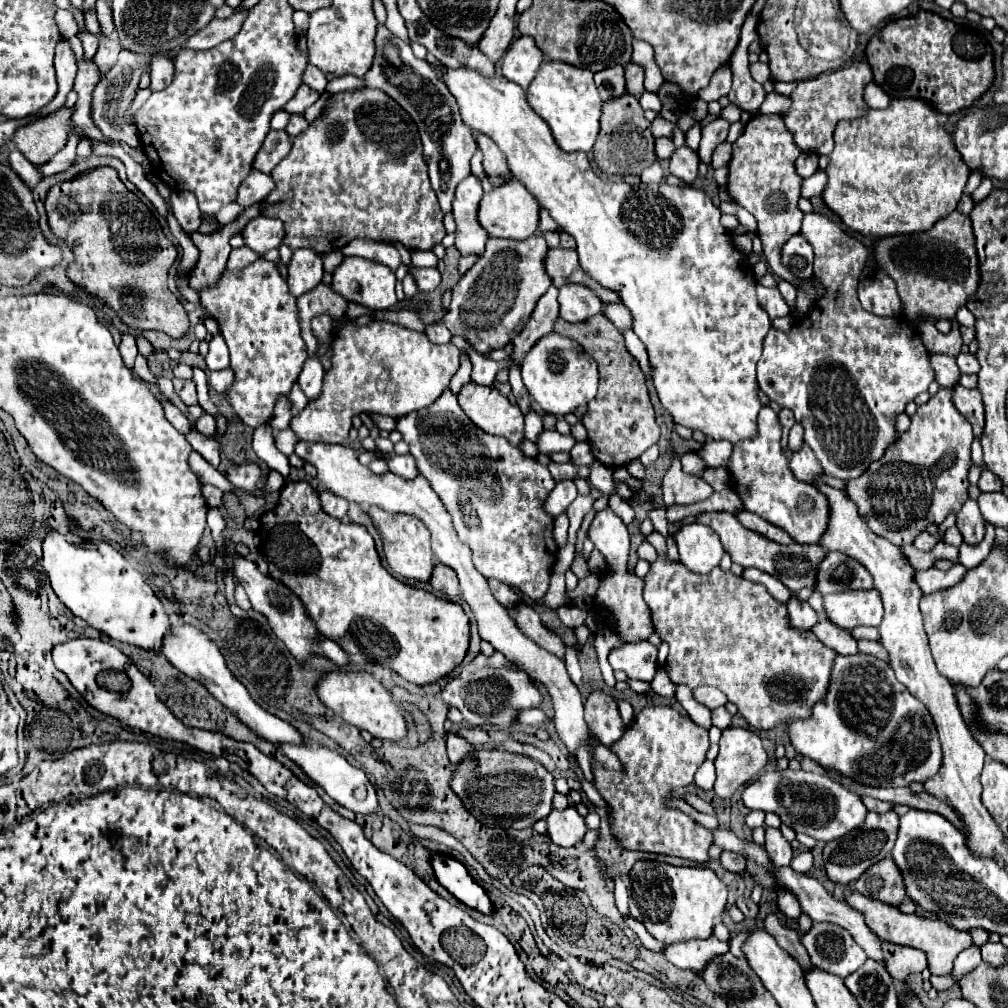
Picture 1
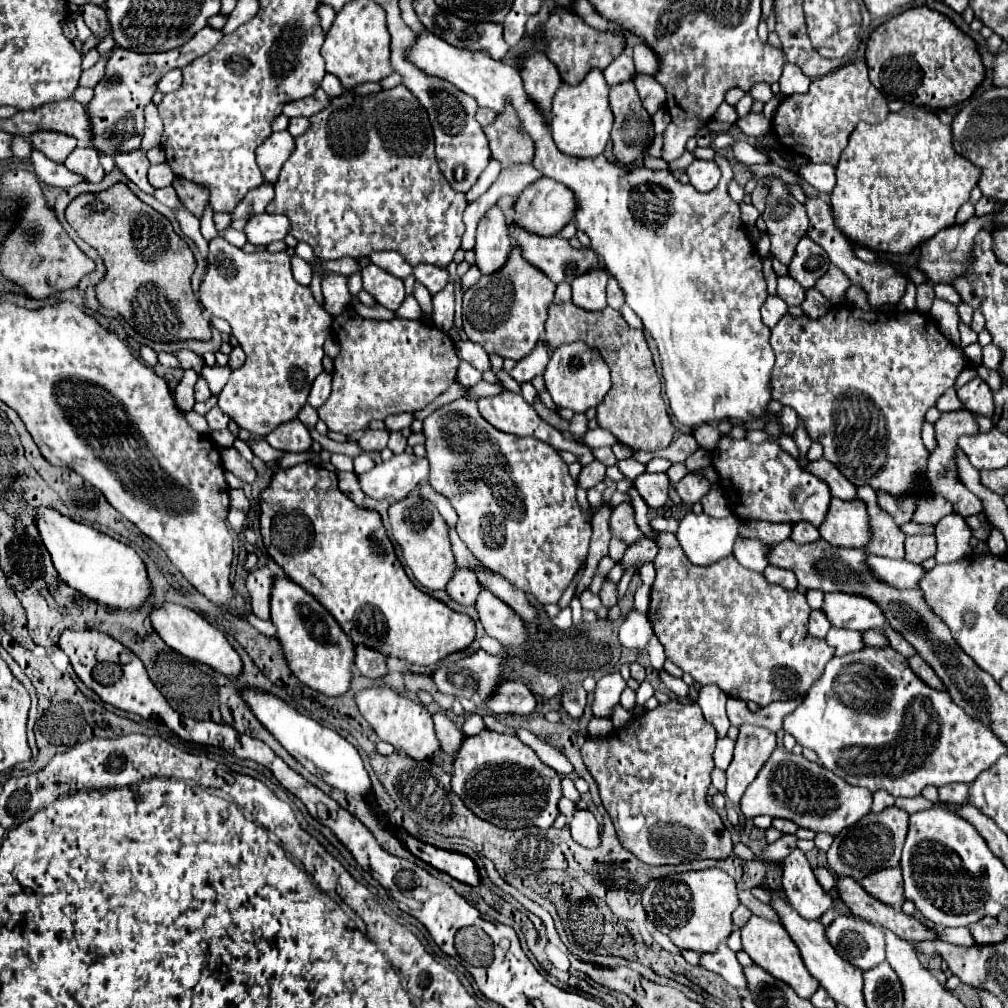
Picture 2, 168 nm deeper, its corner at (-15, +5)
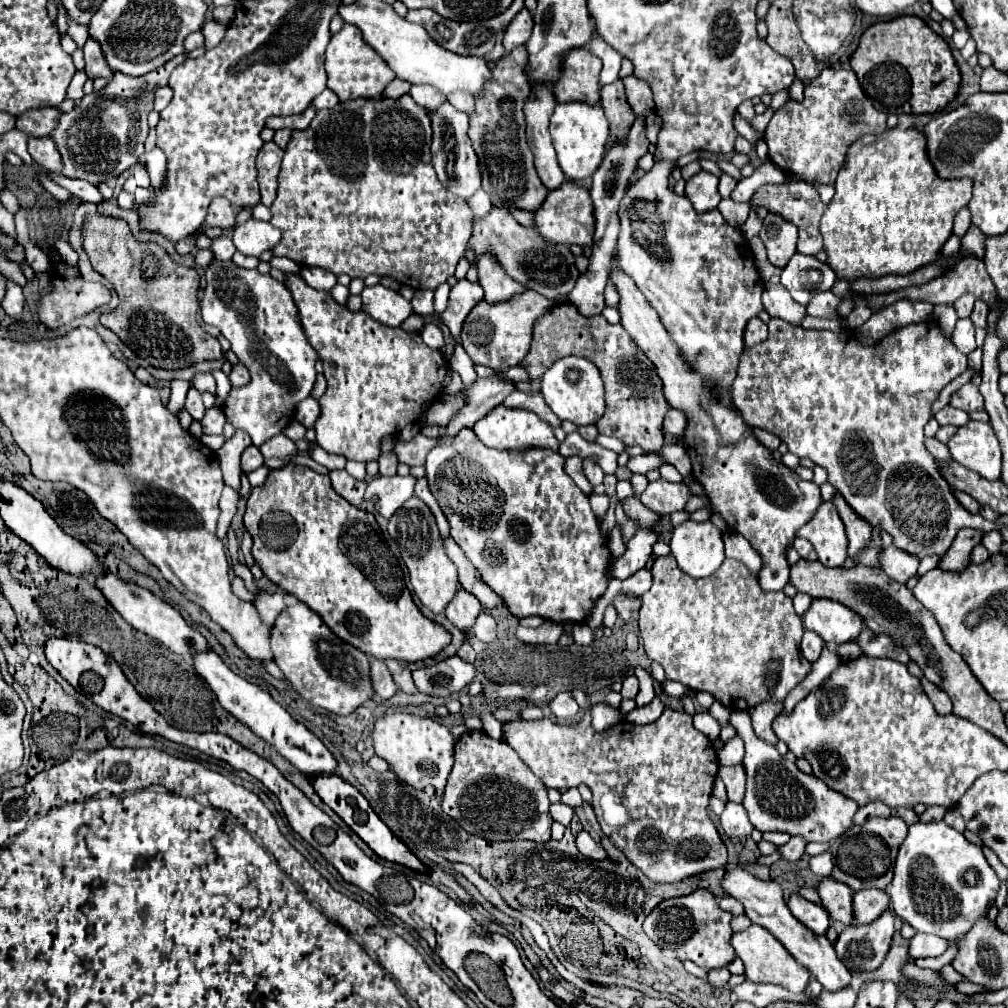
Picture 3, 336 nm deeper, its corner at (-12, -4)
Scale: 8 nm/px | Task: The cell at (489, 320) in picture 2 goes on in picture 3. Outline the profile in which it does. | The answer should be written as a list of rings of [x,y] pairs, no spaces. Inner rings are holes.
[[[524,290],[520,296],[516,294],[510,300],[496,302],[496,304],[488,304],[486,300],[480,300],[480,304],[476,304],[464,320],[464,328],[460,334],[462,346],[474,364],[490,366],[496,372],[506,372],[508,368],[512,368],[524,360],[524,356],[530,350],[532,328],[534,328],[536,320],[544,312],[548,312],[548,308],[552,308],[552,306],[554,306],[552,300],[540,296],[532,290]]]

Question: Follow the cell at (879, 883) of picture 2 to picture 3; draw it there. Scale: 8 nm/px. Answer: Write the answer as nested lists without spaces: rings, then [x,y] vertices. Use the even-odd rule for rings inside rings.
[[[864,890],[864,892],[854,892],[852,896],[854,902],[854,916],[856,924],[870,924],[876,918],[880,918],[882,912],[888,910],[890,896],[884,890]]]

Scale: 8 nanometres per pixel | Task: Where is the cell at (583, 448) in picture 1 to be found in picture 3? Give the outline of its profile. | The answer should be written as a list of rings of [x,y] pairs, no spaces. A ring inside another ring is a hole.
[[[500,404],[474,424],[474,432],[480,438],[480,442],[484,442],[490,448],[498,448],[498,450],[550,448],[558,452],[558,440],[554,438],[554,430],[544,420],[540,420],[534,412],[528,412],[522,408],[506,408]]]

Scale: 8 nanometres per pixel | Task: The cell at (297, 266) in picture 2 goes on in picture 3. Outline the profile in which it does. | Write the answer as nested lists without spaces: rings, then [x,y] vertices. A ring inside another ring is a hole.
[[[286,274],[284,284],[300,308],[300,322],[308,332],[308,340],[312,340],[312,346],[316,346],[318,356],[324,360],[324,376],[328,380],[328,388],[320,398],[322,412],[314,424],[318,446],[322,446],[326,452],[342,454],[348,460],[376,460],[380,456],[380,440],[384,436],[400,434],[406,424],[418,422],[420,416],[440,396],[444,378],[450,370],[448,358],[442,354],[442,350],[426,346],[418,332],[388,328],[372,320],[372,316],[368,316],[364,310],[350,312],[346,306],[336,304],[328,292],[310,288],[300,274]]]

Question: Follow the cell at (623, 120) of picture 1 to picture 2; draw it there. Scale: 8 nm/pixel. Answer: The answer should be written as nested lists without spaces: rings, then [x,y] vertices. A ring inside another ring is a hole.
[[[633,81],[611,87],[609,101],[615,115],[615,125],[611,131],[613,155],[621,163],[631,163],[639,155],[645,155],[651,139],[655,137],[651,117],[643,109]]]

